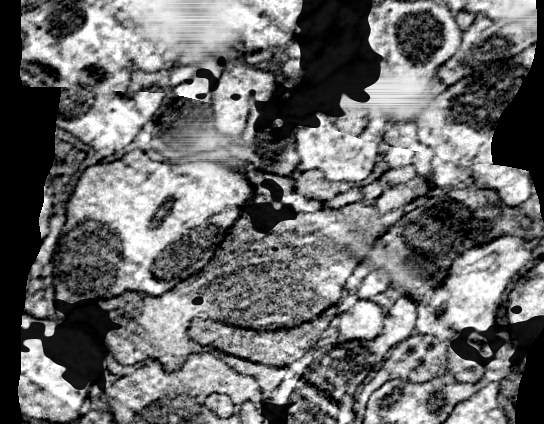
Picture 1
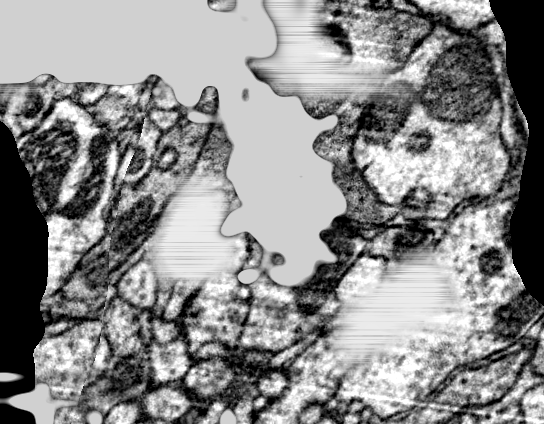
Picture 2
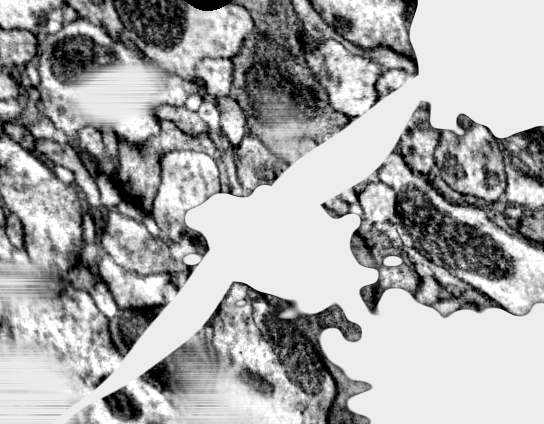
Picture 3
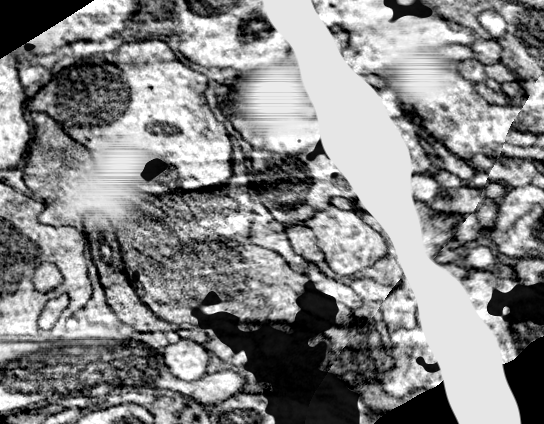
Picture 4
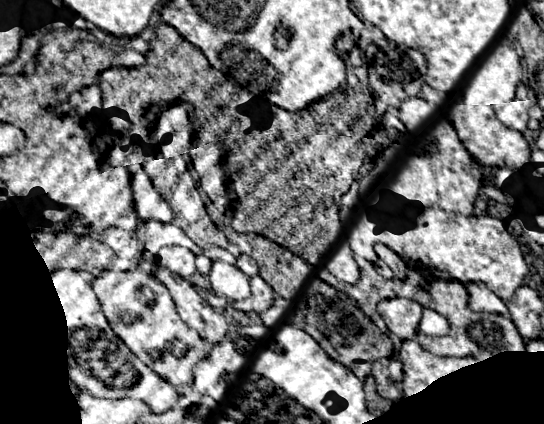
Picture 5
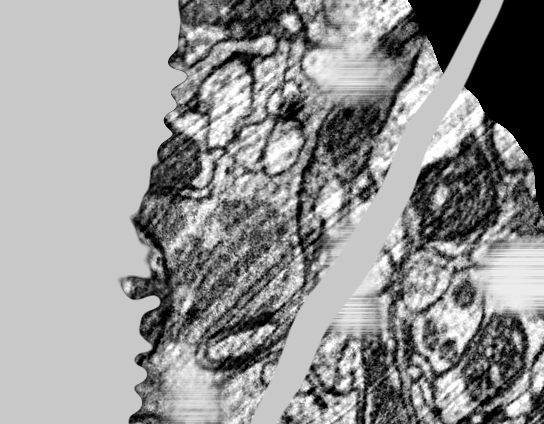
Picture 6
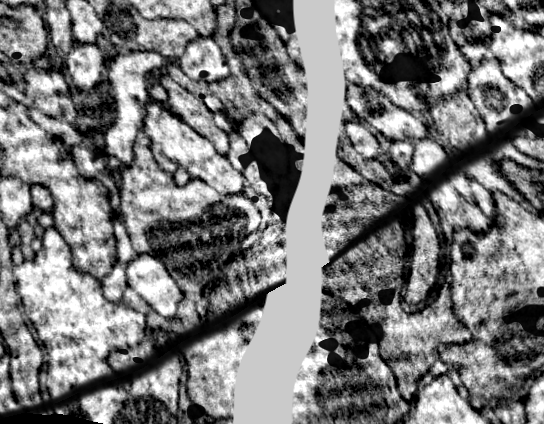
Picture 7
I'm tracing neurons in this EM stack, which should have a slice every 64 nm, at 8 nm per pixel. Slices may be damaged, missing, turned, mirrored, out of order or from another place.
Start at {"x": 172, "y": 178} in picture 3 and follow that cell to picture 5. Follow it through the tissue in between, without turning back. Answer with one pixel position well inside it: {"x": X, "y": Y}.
{"x": 481, "y": 248}

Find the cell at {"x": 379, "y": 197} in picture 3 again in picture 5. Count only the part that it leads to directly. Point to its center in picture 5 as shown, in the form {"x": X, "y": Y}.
{"x": 226, "y": 280}

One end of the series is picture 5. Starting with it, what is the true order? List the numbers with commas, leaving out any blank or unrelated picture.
5, 2, 7, 6, 4, 1, 3

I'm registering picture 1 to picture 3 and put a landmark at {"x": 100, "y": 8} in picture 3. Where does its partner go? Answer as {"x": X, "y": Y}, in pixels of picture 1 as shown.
{"x": 470, "y": 54}

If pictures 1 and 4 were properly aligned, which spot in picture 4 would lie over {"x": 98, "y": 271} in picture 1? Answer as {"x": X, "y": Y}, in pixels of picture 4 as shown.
{"x": 87, "y": 106}

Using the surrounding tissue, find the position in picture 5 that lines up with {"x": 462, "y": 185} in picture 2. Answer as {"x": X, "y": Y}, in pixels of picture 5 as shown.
{"x": 331, "y": 3}

